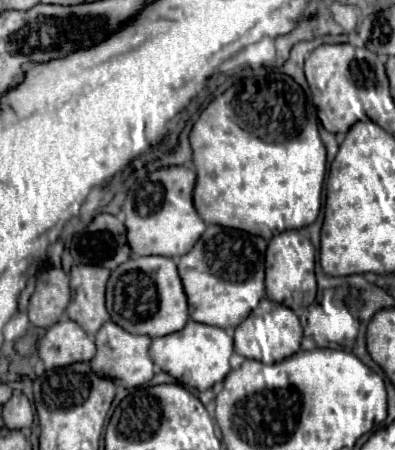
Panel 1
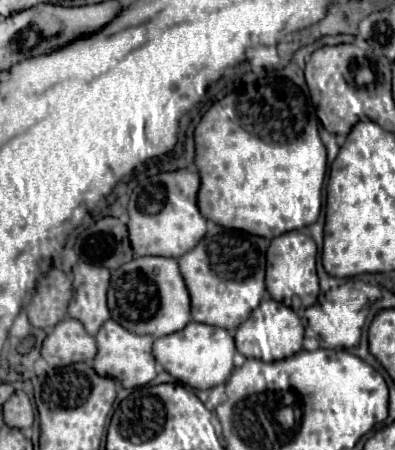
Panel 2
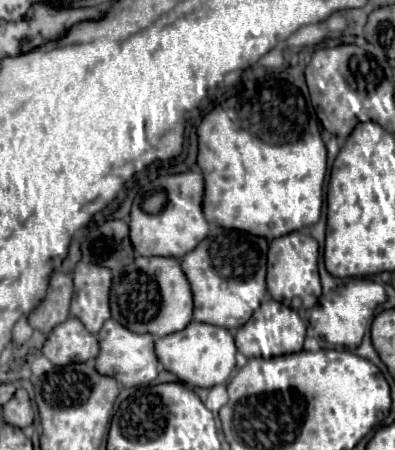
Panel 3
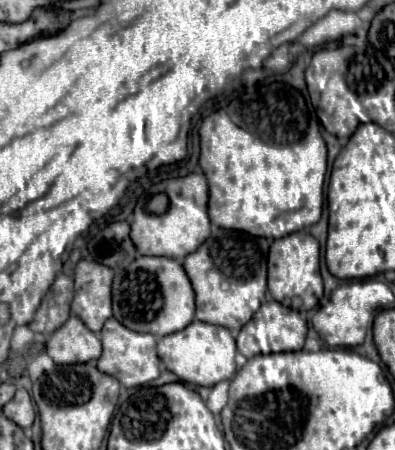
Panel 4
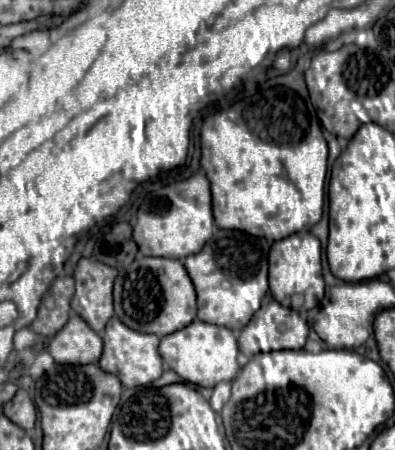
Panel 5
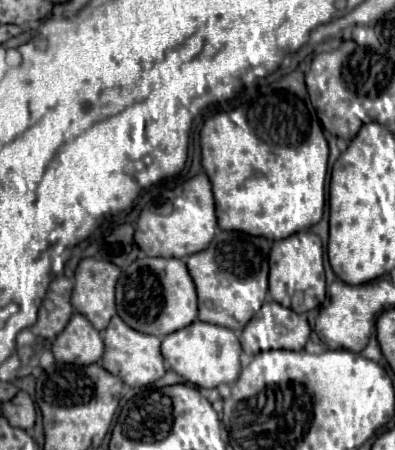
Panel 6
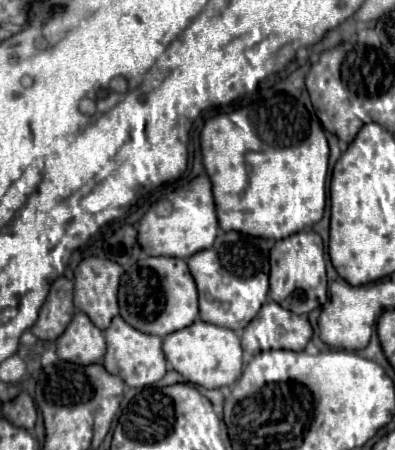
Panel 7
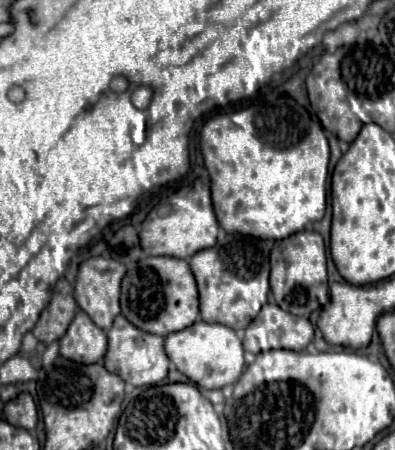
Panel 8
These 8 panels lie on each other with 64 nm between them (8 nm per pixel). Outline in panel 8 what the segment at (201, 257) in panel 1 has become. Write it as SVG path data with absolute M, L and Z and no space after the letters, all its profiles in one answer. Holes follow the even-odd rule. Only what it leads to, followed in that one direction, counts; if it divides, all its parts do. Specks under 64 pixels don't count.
M232 238L226 246L212 246L204 252L196 252L190 258L198 292L200 292L200 316L204 322L216 322L234 330L244 330L260 312L268 300L268 252L270 242L258 238Z

